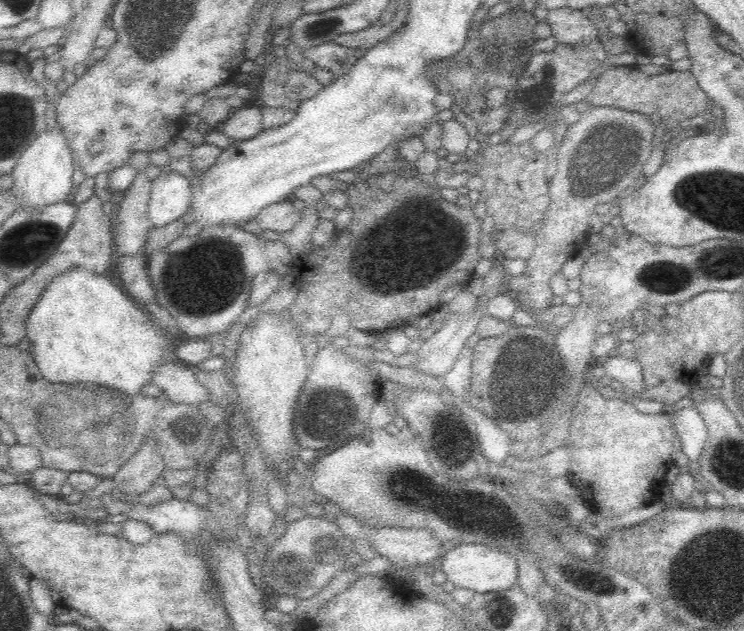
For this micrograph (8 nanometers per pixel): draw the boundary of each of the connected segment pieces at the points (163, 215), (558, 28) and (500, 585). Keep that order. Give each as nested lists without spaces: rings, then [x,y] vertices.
[[[163,169],[160,174],[151,179],[151,196],[148,211],[148,223],[151,227],[159,227],[186,218],[193,188],[187,175],[178,175]]]
[[[558,8],[549,12],[547,20],[552,31],[552,37],[562,45],[585,43],[598,38],[599,32],[588,14],[590,9],[574,10]]]
[[[460,544],[441,558],[444,568],[441,574],[446,574],[448,582],[452,582],[456,588],[468,588],[476,592],[498,592],[498,590],[508,590],[510,586],[517,584],[517,554],[512,556],[504,548],[484,546],[484,544]]]

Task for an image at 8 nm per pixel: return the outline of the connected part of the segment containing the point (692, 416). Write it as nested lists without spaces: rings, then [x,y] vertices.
[[[684,408],[674,414],[672,418],[674,430],[682,442],[682,450],[688,456],[690,464],[696,464],[700,460],[700,454],[706,444],[706,425],[700,411],[697,408]]]

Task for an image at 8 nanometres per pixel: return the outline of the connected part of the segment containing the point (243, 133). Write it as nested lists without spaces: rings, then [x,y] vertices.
[[[256,102],[238,107],[229,118],[219,126],[219,130],[234,141],[253,138],[263,132],[261,109]]]

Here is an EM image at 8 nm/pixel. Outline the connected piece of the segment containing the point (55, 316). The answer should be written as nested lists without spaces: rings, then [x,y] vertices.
[[[84,267],[80,269],[68,270],[68,272],[64,272],[64,274],[60,274],[56,279],[48,282],[48,286],[44,288],[44,292],[40,294],[40,300],[36,302],[34,308],[30,310],[28,318],[26,318],[25,336],[31,343],[30,351],[32,353],[32,357],[34,357],[34,363],[38,365],[40,375],[42,375],[42,378],[45,381],[60,384],[100,384],[100,386],[118,388],[118,390],[122,390],[124,394],[130,394],[130,396],[132,396],[132,394],[138,394],[138,392],[142,390],[142,386],[148,384],[148,382],[152,380],[154,372],[156,372],[156,370],[158,370],[158,366],[164,362],[164,356],[166,355],[167,348],[170,345],[175,345],[178,341],[174,336],[164,333],[164,331],[162,331],[160,327],[156,326],[156,324],[152,324],[150,316],[146,314],[146,310],[144,310],[138,302],[133,300],[126,293],[113,274],[94,274],[92,271],[84,269]]]

